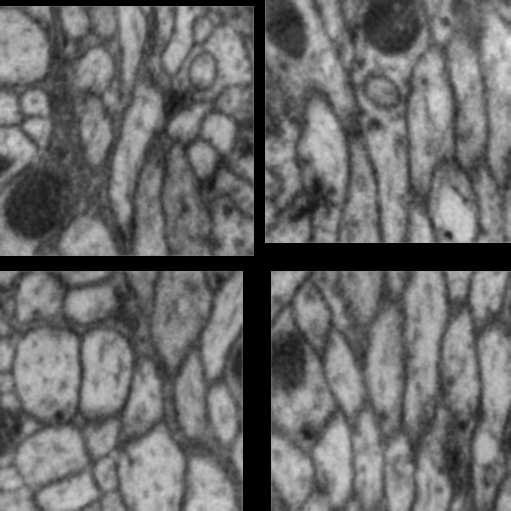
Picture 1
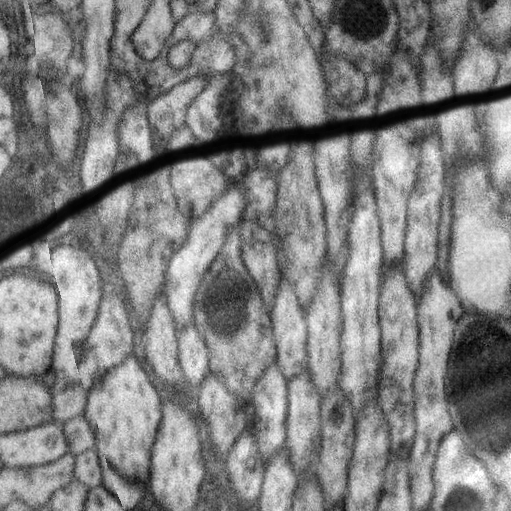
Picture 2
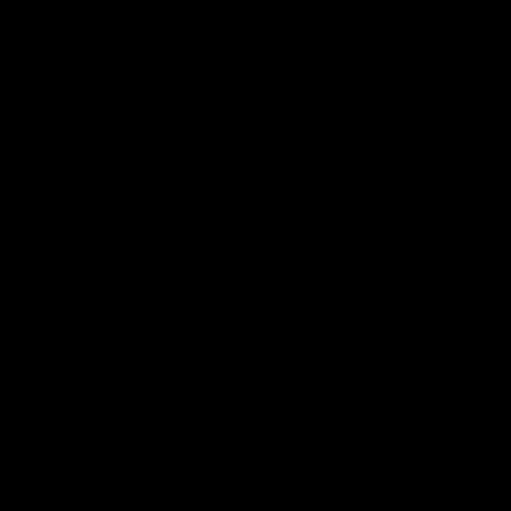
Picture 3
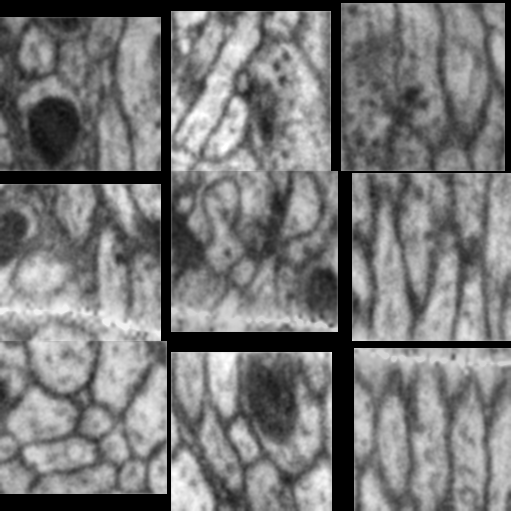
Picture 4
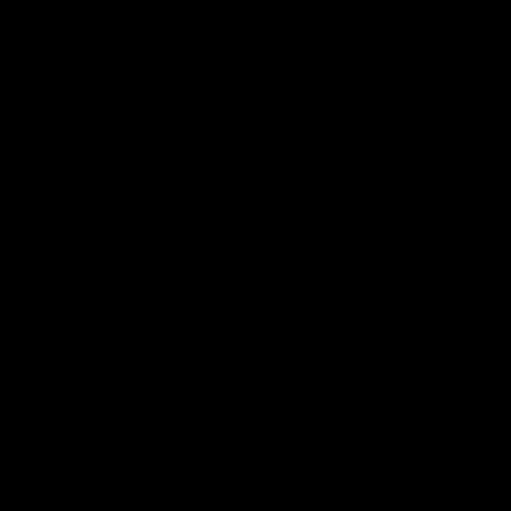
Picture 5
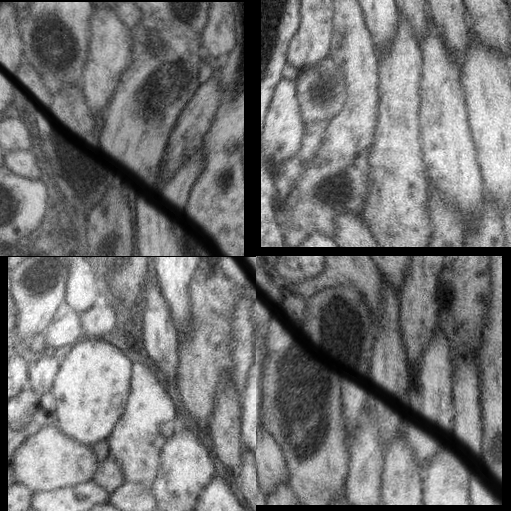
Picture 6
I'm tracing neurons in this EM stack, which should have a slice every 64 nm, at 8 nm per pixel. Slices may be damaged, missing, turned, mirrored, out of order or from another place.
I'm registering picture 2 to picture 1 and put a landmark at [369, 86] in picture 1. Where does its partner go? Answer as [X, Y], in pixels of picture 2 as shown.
[337, 75]

